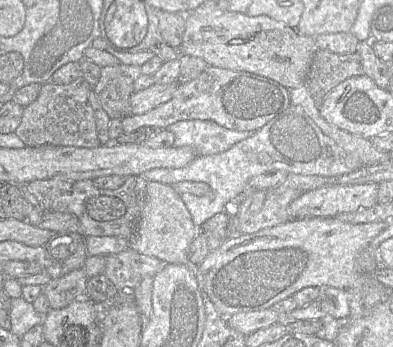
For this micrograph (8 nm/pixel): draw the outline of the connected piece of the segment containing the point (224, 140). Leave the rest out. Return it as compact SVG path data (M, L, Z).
M199 119L177 121L167 129L174 135L173 146L188 146L197 157L225 152L256 132L230 130L214 121Z

